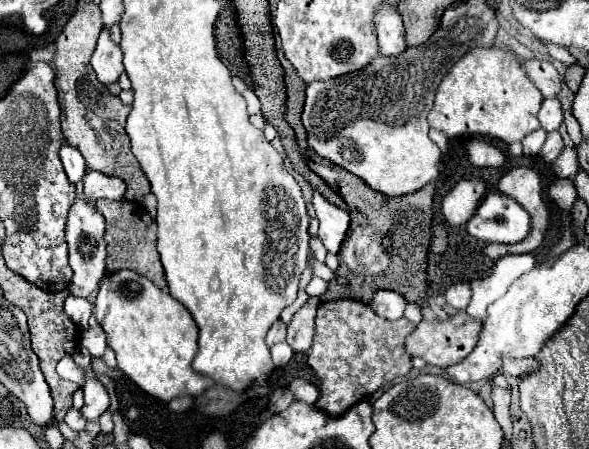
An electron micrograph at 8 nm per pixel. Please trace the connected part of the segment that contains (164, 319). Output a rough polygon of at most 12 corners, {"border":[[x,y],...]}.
{"border":[[133,270],[103,278],[89,314],[119,370],[187,410],[215,384],[191,368],[197,324],[181,302]]}

